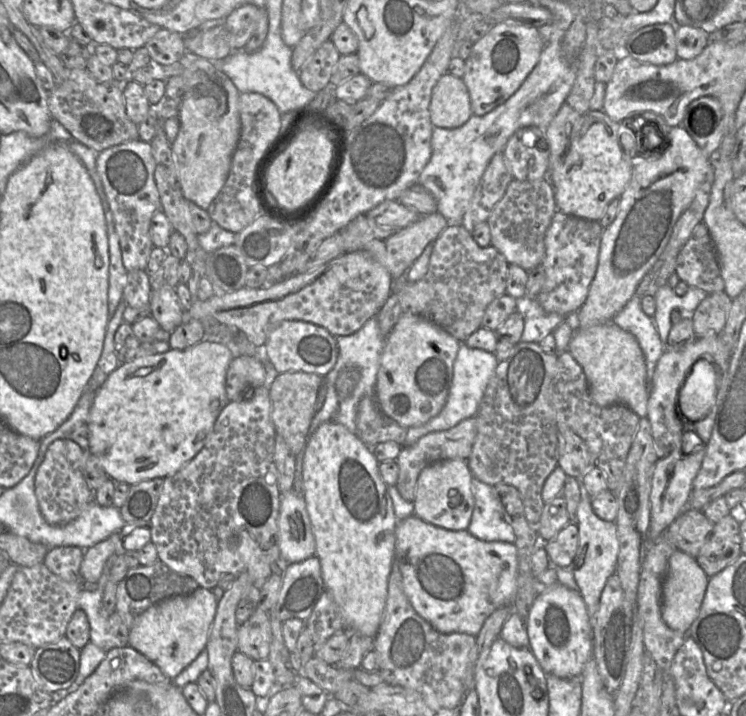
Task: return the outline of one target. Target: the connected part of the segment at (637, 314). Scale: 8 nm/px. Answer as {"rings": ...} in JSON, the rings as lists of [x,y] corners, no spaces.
{"rings":[[[634,294],[611,321],[636,338],[645,357],[646,389],[650,395],[654,371],[663,353],[663,343],[654,325],[653,317],[649,317],[643,312],[641,297]]]}

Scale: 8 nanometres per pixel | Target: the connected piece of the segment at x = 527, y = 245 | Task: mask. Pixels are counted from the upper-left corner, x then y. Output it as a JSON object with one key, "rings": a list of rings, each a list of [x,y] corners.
{"rings":[[[548,178],[534,181],[513,179],[487,219],[491,245],[504,255],[509,264],[516,264],[526,271],[535,268],[544,259],[545,233],[556,210],[554,189]]]}

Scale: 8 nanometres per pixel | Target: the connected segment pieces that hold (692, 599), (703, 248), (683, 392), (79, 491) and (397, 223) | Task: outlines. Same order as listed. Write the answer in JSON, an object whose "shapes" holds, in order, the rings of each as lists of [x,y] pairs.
{"shapes":[[[[675,550],[668,561],[668,568],[662,586],[662,618],[673,630],[689,633],[689,629],[698,617],[709,577],[698,565],[696,558]]],[[[704,222],[694,227],[689,239],[680,250],[675,270],[680,280],[686,282],[689,287],[700,288],[707,294],[724,291],[716,247]]],[[[699,359],[692,367],[679,392],[679,404],[690,421],[705,417],[716,405],[717,372],[706,359]]],[[[71,439],[52,442],[35,476],[35,494],[39,509],[46,522],[63,526],[76,519],[94,501],[94,492],[88,487],[82,471],[84,450]]],[[[386,200],[365,214],[382,227],[405,227],[416,222],[421,215],[398,200]]]]}

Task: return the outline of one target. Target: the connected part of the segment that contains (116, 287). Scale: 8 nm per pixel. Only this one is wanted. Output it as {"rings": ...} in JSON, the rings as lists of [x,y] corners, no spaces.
{"rings":[[[103,208],[103,213],[107,227],[109,251],[108,317],[110,319],[114,315],[119,302],[123,299],[128,272],[123,266],[119,238],[115,233],[110,208]]]}

